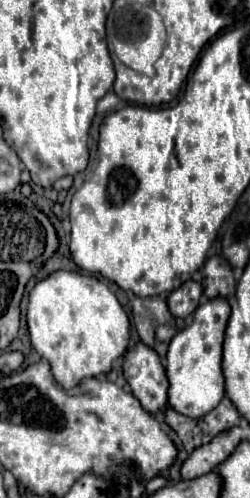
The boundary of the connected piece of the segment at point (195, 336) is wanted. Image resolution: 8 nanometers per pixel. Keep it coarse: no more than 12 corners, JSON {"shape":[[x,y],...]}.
{"shape":[[210,299],[166,353],[168,405],[192,419],[224,397],[226,299]]}

